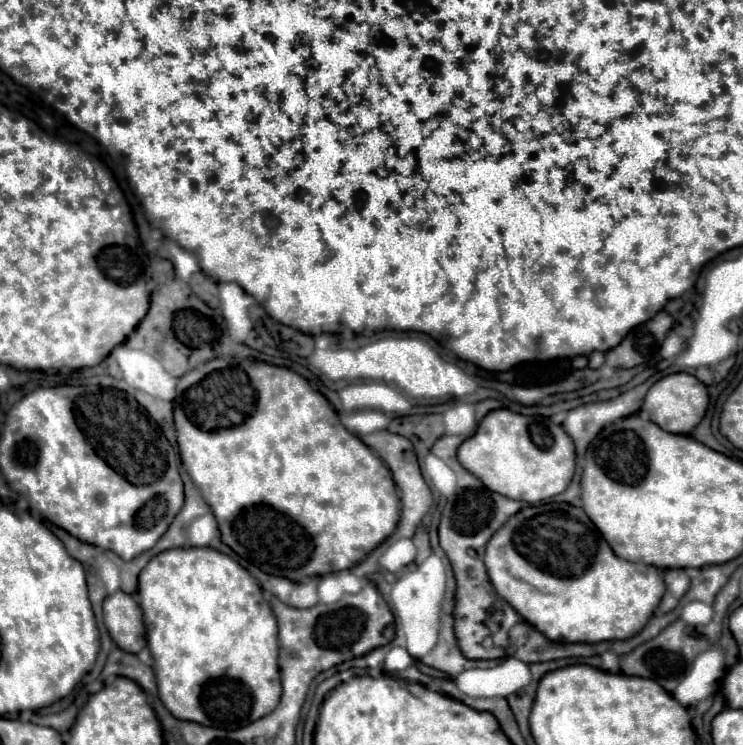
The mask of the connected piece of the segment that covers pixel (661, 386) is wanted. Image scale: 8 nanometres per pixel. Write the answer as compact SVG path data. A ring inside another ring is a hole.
M674 373L674 375L666 375L660 381L656 381L650 387L650 391L644 399L644 405L642 405L642 409L648 413L652 423L656 423L658 427L662 427L668 433L680 433L680 435L692 433L692 429L704 417L706 407L708 407L706 385L702 385L696 377L692 377L688 373Z

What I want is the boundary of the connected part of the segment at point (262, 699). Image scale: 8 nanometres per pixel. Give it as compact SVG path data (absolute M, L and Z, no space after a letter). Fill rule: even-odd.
M208 547L200 549L168 549L158 553L148 561L148 565L140 573L140 585L138 585L138 605L144 613L144 627L146 627L146 641L148 649L154 657L154 673L158 679L158 693L166 709L182 721L194 721L206 727L218 727L218 729L238 729L244 725L250 725L252 721L268 715L280 701L280 671L278 671L278 625L268 605L262 603L260 587L254 583L254 579L248 575L244 567L240 567L232 557L218 553Z

